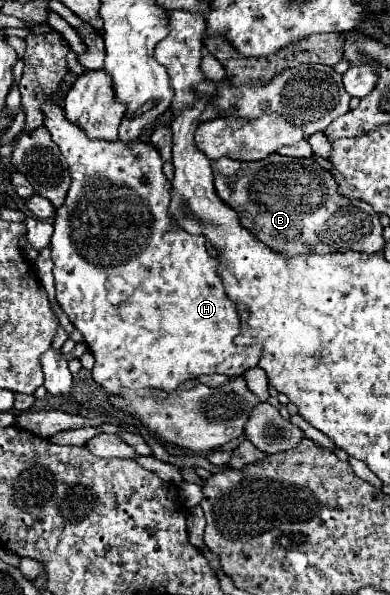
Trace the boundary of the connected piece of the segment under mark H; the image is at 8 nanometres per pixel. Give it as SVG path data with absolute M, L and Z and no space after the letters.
M48 101L44 105L44 127L50 131L54 143L60 147L68 167L70 167L70 177L72 185L66 195L66 203L58 207L56 221L54 221L54 235L52 235L52 261L54 261L54 279L56 279L56 301L62 307L62 311L70 317L74 327L84 335L84 343L92 351L96 363L92 369L94 381L98 381L106 391L110 393L120 393L122 387L128 389L144 389L144 387L154 387L154 389L164 389L164 391L174 391L180 383L188 379L198 379L200 375L214 375L214 373L224 373L230 377L242 375L246 369L258 365L258 349L254 347L240 347L234 343L234 337L240 333L240 313L238 305L226 295L222 281L218 277L218 261L208 253L206 249L206 239L204 235L192 235L178 227L170 215L168 215L168 203L172 199L172 185L166 179L162 171L162 159L160 153L146 141L136 141L132 147L124 147L124 143L114 141L108 143L104 139L88 139L80 127L74 123L68 123L64 117L64 111L54 105L54 101Z

